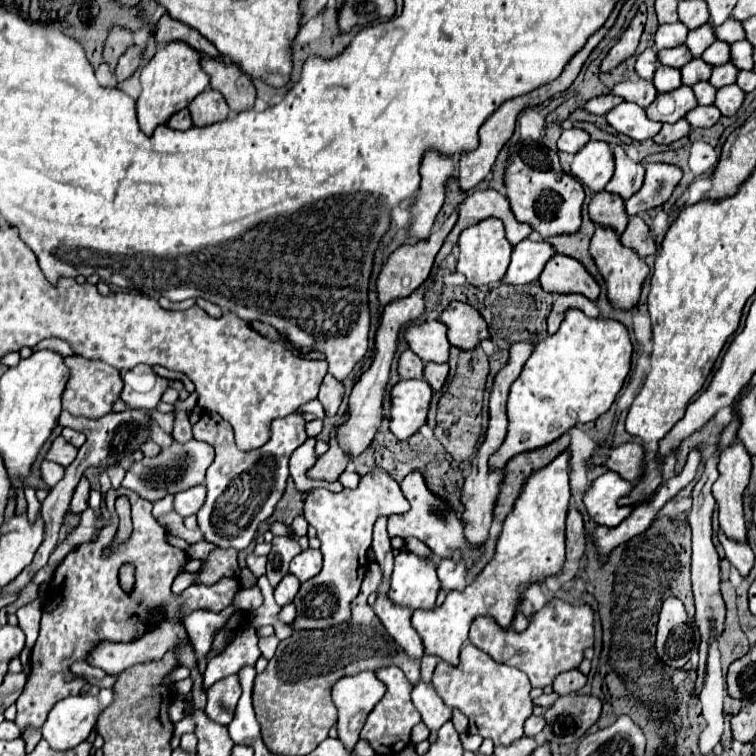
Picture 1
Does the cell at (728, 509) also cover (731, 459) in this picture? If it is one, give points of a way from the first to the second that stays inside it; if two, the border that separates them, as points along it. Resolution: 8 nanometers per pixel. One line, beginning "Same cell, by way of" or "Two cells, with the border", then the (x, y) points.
Same cell, by way of (730, 484)

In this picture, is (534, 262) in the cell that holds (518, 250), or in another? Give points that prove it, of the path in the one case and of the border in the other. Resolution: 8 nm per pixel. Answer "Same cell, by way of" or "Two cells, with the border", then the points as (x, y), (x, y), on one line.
Same cell, by way of (526, 255)

